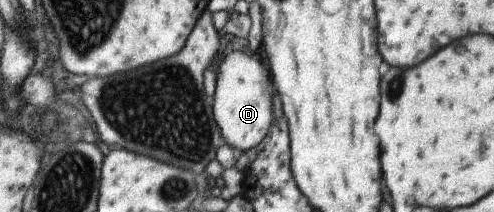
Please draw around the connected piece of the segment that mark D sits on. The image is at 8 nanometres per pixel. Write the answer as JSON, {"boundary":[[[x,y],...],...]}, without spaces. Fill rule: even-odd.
{"boundary":[[[231,51],[223,57],[214,79],[211,108],[214,123],[218,126],[223,143],[238,153],[256,147],[272,123],[272,83],[267,64],[261,53],[245,54]]]}

